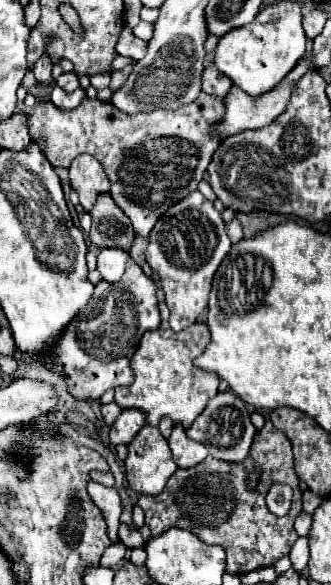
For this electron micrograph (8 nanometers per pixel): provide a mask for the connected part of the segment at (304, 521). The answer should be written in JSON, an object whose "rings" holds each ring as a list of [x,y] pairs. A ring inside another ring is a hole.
{"rings":[[[301,513],[297,519],[295,519],[295,531],[297,531],[297,535],[299,537],[305,537],[307,533],[309,533],[309,525],[311,525],[311,515],[307,515],[307,513]]]}

